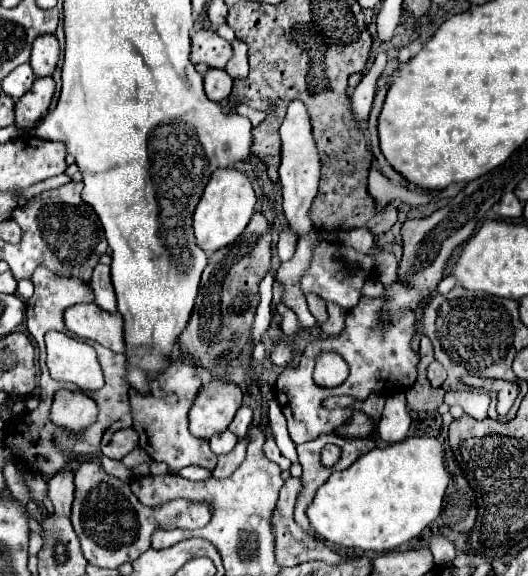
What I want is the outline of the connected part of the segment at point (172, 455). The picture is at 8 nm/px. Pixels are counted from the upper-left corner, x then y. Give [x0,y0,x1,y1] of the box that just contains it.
[129,360,217,474]

